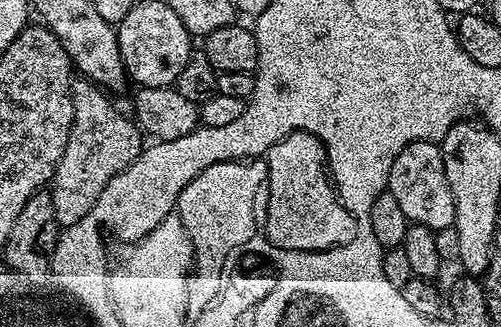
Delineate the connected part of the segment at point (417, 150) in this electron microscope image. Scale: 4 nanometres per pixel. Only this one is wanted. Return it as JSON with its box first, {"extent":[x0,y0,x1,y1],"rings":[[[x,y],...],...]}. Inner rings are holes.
{"extent":[387,140,456,232],"rings":[[[418,140],[405,146],[390,166],[387,189],[400,203],[410,223],[423,225],[434,232],[454,225],[456,200],[445,177],[442,147],[436,141]]]}

